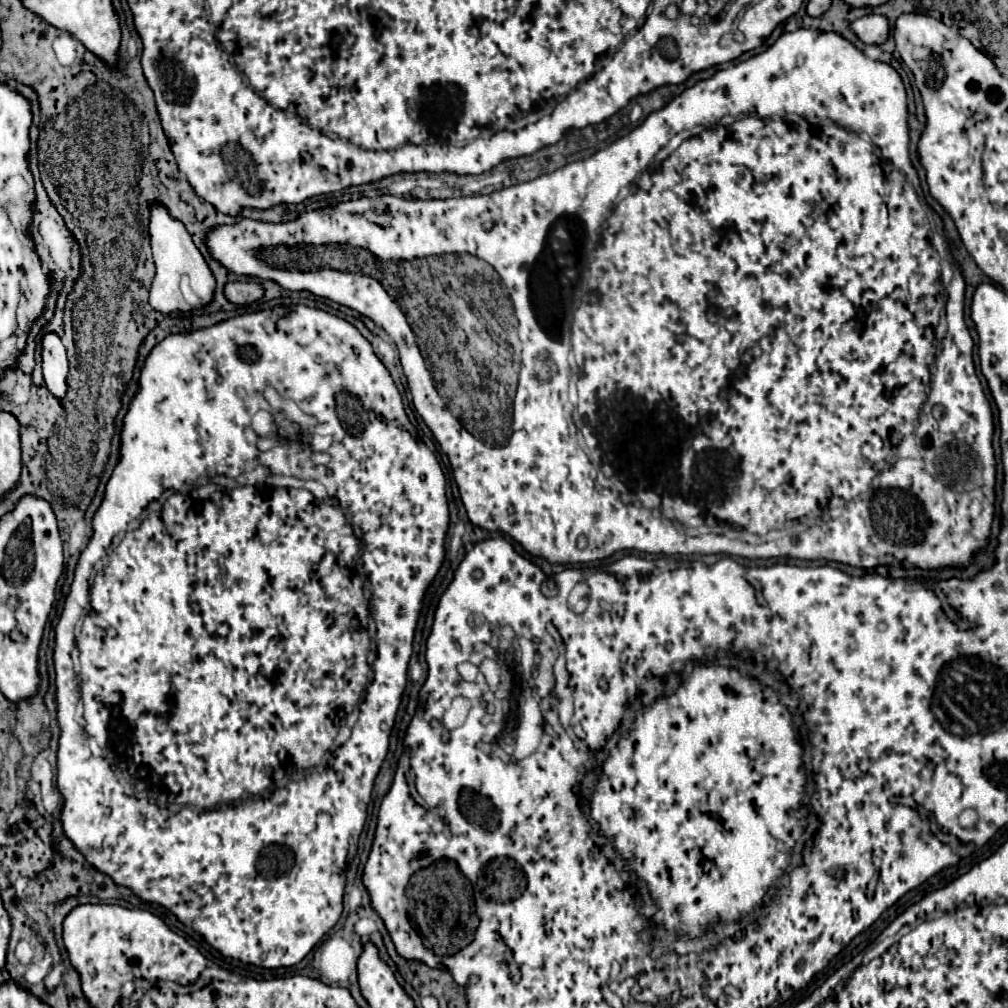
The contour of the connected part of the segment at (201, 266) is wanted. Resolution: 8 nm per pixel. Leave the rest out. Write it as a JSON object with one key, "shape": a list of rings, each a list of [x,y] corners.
{"shape":[[[151,207],[149,235],[151,235],[151,249],[153,249],[155,267],[157,267],[157,273],[155,273],[155,279],[153,279],[153,287],[151,287],[149,305],[155,311],[165,313],[165,315],[177,313],[177,311],[189,311],[189,305],[181,297],[181,291],[179,291],[179,279],[183,275],[187,275],[191,279],[191,289],[205,303],[211,303],[213,301],[213,295],[215,295],[215,275],[211,273],[205,257],[195,247],[191,235],[183,227],[183,223],[177,221],[177,219],[173,219],[171,215],[167,215],[167,211],[163,211],[163,207]]]}

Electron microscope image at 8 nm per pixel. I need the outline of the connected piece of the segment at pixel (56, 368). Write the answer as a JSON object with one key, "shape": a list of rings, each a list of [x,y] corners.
{"shape":[[[49,333],[43,337],[43,377],[45,377],[47,389],[57,399],[63,399],[69,391],[67,375],[69,375],[67,351],[61,339],[55,333]]]}

